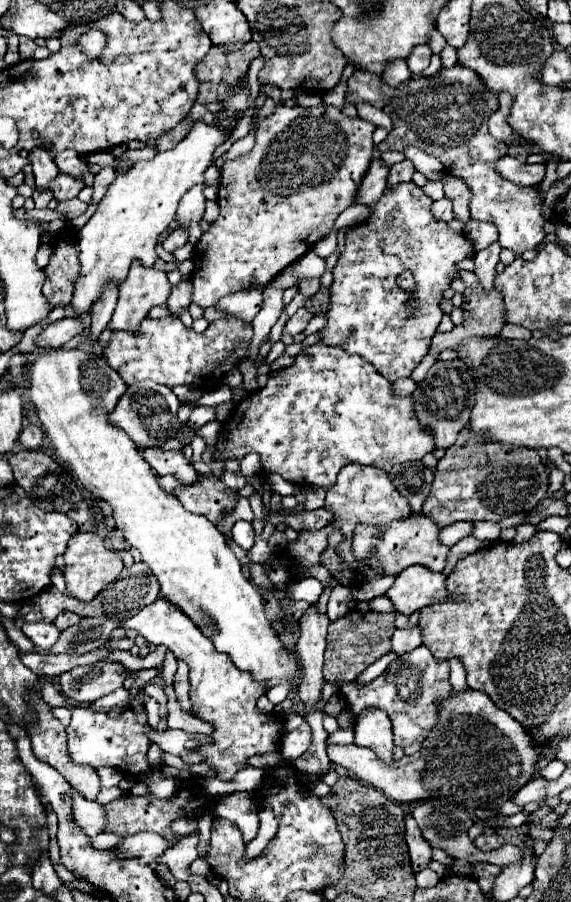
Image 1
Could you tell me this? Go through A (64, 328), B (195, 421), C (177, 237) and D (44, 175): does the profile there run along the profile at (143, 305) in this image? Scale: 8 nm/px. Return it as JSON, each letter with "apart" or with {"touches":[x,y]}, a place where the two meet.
{"A":"apart","B":"apart","C":"apart","D":"apart"}

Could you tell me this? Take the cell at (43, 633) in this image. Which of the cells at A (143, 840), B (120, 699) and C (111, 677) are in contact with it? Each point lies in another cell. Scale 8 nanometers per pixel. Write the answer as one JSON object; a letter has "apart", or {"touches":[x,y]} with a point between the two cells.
{"A":"apart","B":"apart","C":"apart"}

